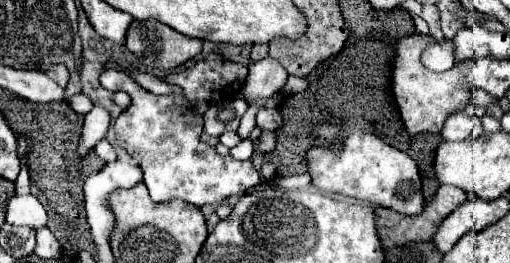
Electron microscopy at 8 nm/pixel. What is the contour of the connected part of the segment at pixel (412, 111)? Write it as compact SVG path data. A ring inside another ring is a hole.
M420 34L404 36L398 40L396 46L396 58L394 58L394 68L392 68L392 94L396 108L400 112L400 118L404 122L404 128L408 134L420 134L420 132L440 132L444 120L458 112L464 110L470 100L472 100L472 84L466 78L466 68L468 64L454 64L448 72L436 74L428 70L420 62L420 54L426 46L426 38ZM460 74L462 74L462 86L460 86Z

